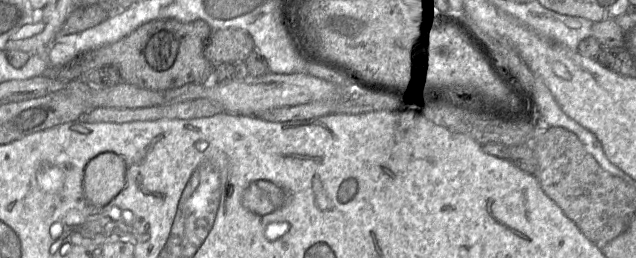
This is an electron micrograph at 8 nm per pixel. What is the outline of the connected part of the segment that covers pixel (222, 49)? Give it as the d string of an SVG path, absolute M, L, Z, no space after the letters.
M240 28L213 30L204 47L204 56L211 64L245 61L254 49L250 34Z

